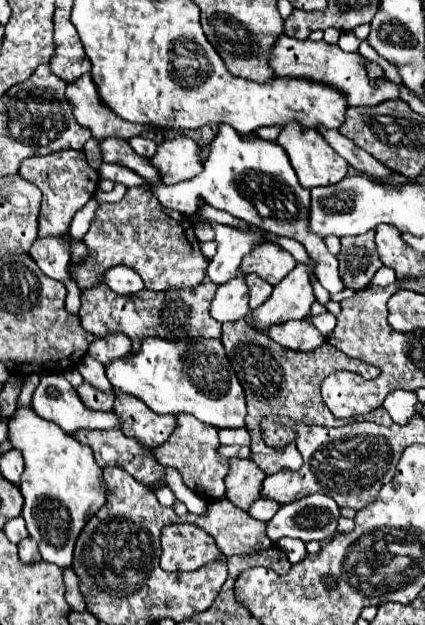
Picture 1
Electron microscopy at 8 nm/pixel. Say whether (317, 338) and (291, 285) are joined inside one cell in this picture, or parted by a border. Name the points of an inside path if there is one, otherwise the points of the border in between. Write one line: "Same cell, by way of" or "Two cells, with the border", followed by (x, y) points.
Two cells, with the border (265, 331), (269, 329), (271, 325), (283, 324), (284, 322), (289, 321), (303, 320), (304, 318), (310, 317)

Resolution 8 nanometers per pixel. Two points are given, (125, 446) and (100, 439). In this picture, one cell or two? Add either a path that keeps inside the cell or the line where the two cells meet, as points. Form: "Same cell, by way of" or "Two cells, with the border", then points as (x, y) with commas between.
Same cell, by way of (113, 441)

